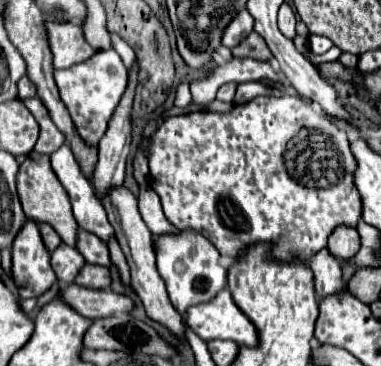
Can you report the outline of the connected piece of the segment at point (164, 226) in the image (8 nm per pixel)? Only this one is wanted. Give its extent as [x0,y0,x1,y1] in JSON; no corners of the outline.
[139,186,177,236]

